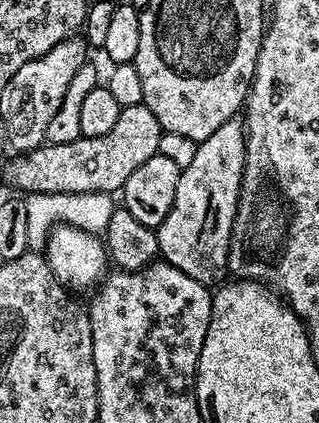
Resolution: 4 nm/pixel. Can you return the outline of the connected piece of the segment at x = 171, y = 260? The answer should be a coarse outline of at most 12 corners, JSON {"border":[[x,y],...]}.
{"border":[[243,123],[197,143],[156,229],[163,263],[215,285],[228,266]]}

